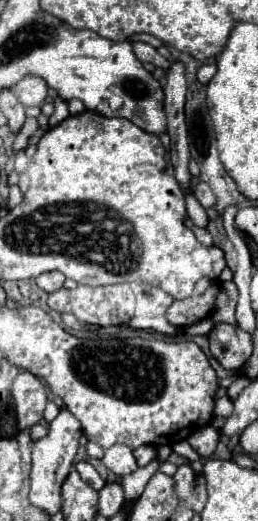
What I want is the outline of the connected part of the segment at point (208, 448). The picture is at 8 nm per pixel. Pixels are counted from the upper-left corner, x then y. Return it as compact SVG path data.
M209 424L197 428L197 430L187 438L187 442L192 446L193 450L199 452L203 458L207 458L207 456L211 456L215 452L219 440L220 432L217 432L217 430Z

